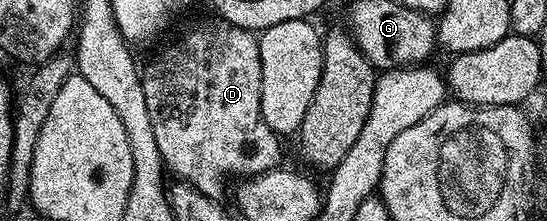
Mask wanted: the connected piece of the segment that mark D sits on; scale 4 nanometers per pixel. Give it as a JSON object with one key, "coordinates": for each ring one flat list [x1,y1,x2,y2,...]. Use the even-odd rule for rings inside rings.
{"coordinates":[[215,18,212,24,199,24,196,28,189,29,180,40,165,45,148,62,147,68,145,64,141,75,143,77,143,89,145,90,145,103,149,110,149,122,153,122,153,138,157,138,157,150,161,150,161,158,166,171,170,175,172,172,173,175,177,176,175,178,178,178,182,183,190,184,203,195,219,198,223,192,223,179,226,176,237,176,236,178,254,177,280,167,280,137,267,125,261,114,261,50,259,49,259,36,252,29,238,28,222,18]]}

